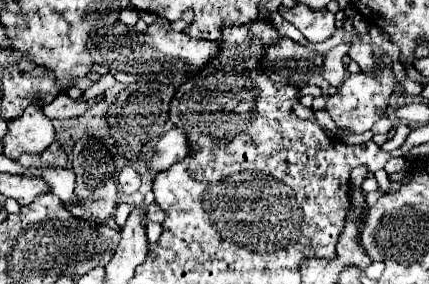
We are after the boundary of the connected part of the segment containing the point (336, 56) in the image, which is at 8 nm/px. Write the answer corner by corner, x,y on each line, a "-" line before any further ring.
340,44
324,54
324,78
330,86
340,86
342,84
342,80
346,76
342,56
346,56
349,50
350,48
346,44

